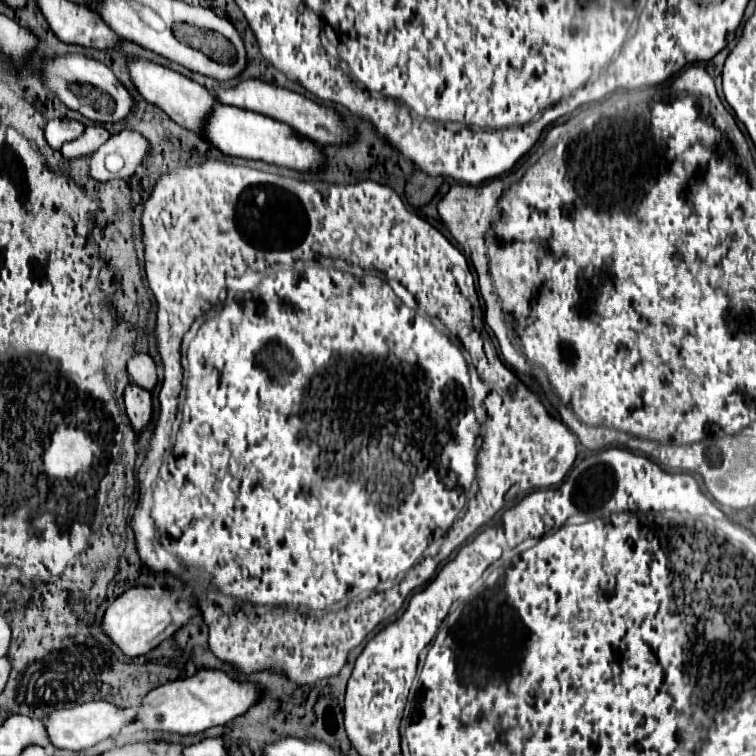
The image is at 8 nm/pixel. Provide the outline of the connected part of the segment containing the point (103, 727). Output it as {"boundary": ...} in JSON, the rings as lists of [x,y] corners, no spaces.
{"boundary":[[[85,702],[85,704],[73,704],[73,706],[65,706],[65,708],[55,708],[53,712],[47,714],[47,718],[41,720],[49,742],[53,748],[61,748],[61,750],[87,750],[91,746],[95,746],[97,742],[119,734],[119,730],[123,726],[133,724],[133,714],[127,710],[121,710],[109,702]]]}

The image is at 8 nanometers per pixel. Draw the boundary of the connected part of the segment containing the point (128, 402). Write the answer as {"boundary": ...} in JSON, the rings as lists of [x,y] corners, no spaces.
{"boundary":[[[129,382],[123,392],[125,400],[125,410],[131,420],[131,426],[135,432],[139,432],[143,426],[147,426],[151,412],[153,412],[153,402],[151,402],[151,392]]]}

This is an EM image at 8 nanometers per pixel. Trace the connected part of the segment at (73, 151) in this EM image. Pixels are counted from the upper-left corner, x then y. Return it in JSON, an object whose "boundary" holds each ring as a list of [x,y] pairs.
{"boundary":[[[85,126],[83,134],[71,142],[65,144],[65,148],[61,148],[61,154],[69,160],[69,158],[77,158],[77,156],[89,156],[95,148],[99,148],[99,144],[103,144],[109,136],[109,130],[105,130],[103,126]]]}

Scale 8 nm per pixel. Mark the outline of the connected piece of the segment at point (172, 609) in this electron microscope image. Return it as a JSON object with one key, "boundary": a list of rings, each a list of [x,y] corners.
{"boundary":[[[131,588],[121,594],[105,612],[101,620],[101,632],[127,656],[135,658],[147,654],[163,640],[171,638],[173,632],[187,620],[187,608],[183,602],[177,602],[169,592],[153,588]]]}

